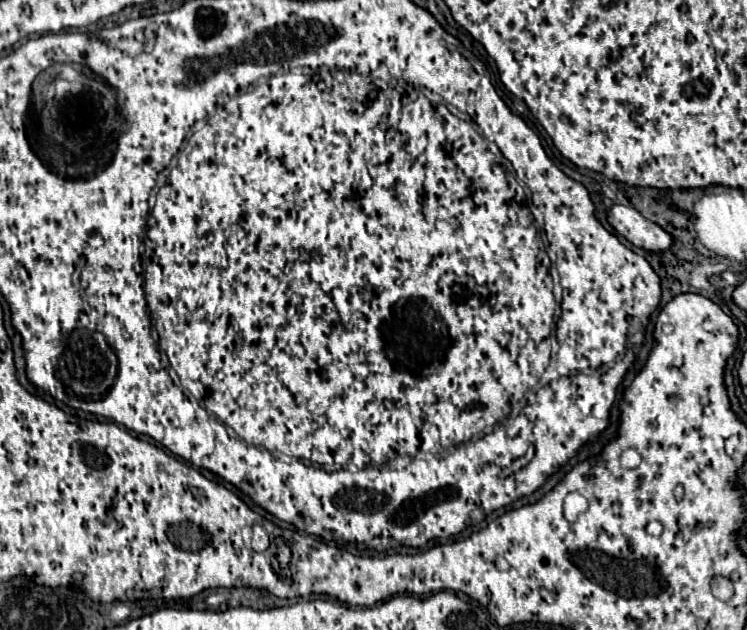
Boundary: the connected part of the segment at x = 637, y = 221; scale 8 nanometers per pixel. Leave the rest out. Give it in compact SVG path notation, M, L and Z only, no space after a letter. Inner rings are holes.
M614 204L608 212L608 222L634 246L648 252L664 252L672 246L672 236L658 224L646 220L638 210L630 206Z

